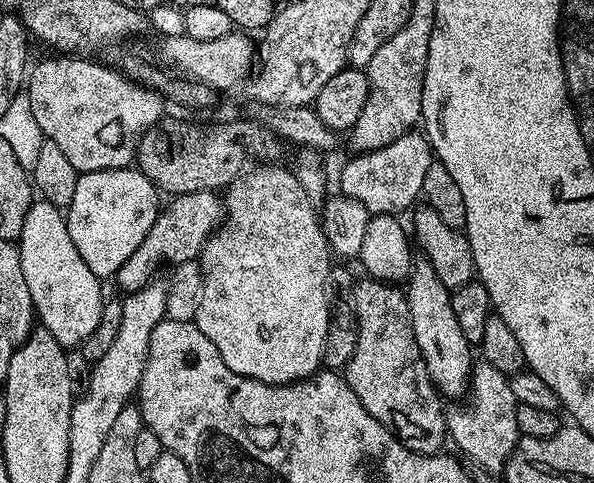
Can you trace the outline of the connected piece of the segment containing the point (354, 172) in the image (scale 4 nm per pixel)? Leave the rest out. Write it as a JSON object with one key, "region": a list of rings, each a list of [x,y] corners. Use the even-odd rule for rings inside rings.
{"region":[[[421,132],[404,134],[399,136],[399,140],[383,148],[361,152],[353,157],[357,158],[351,159],[341,170],[340,193],[363,204],[363,208],[367,208],[373,216],[378,214],[401,216],[405,209],[408,211],[421,198],[427,168],[431,168],[435,160],[429,139]]]}

